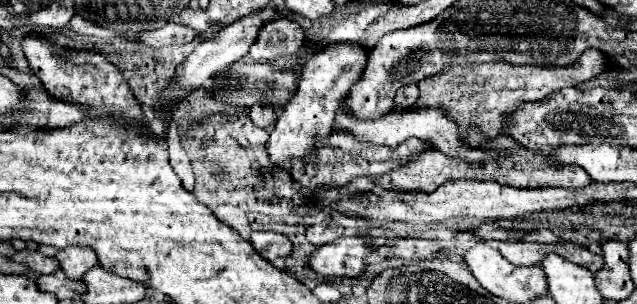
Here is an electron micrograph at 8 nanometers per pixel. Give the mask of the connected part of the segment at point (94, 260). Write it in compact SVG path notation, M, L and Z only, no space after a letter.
M70 246L64 248L56 254L56 258L62 264L62 270L66 272L66 276L70 280L80 280L80 276L84 276L84 272L88 272L92 266L98 264L98 256L92 248L84 248L84 246Z

